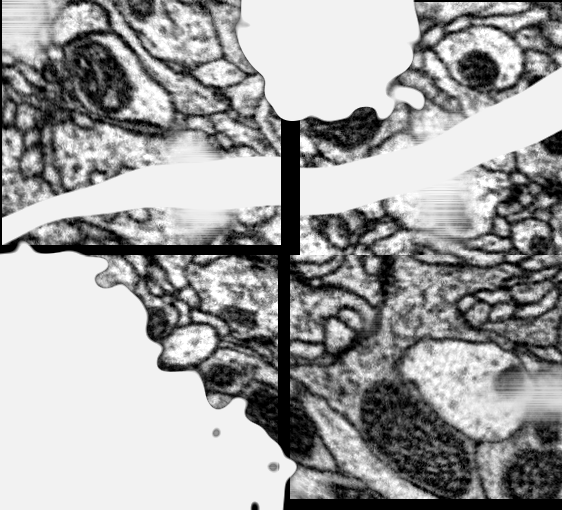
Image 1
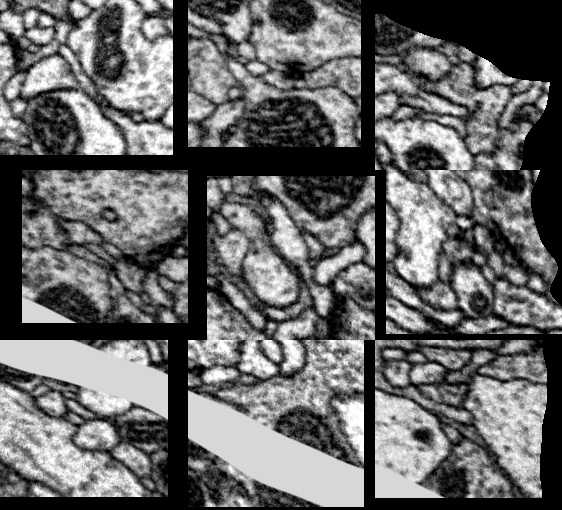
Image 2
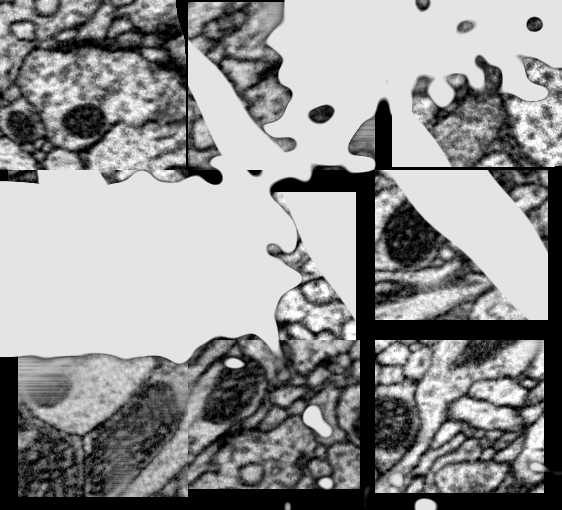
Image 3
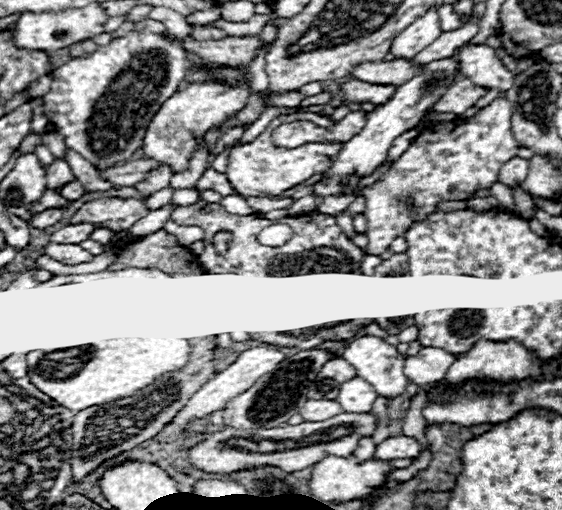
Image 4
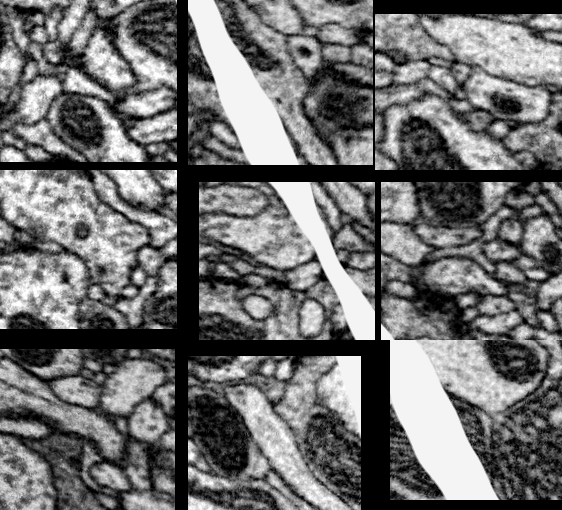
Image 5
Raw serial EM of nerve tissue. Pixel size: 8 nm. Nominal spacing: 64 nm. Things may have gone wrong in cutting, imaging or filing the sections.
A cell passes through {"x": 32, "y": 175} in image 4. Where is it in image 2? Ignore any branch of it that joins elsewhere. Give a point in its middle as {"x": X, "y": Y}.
{"x": 475, "y": 297}

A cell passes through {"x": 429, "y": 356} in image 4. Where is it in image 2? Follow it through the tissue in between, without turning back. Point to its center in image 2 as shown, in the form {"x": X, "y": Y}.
{"x": 53, "y": 404}

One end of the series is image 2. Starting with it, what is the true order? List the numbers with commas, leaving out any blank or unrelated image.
2, 1, 3, 5, 4

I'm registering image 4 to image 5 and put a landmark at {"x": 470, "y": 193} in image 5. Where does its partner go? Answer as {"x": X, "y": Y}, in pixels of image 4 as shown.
{"x": 96, "y": 129}

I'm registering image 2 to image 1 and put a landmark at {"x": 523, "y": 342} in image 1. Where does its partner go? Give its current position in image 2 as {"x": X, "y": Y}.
{"x": 438, "y": 404}

